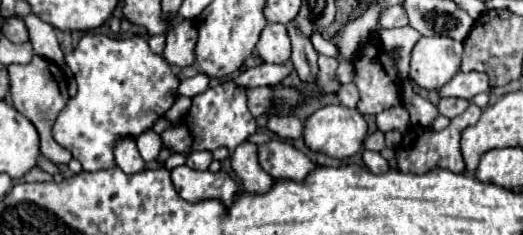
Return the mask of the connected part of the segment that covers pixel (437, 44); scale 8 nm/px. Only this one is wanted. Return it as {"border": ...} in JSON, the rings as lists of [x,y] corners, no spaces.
{"border":[[[436,35],[420,37],[412,49],[410,79],[428,91],[438,91],[460,71],[462,43]]]}

